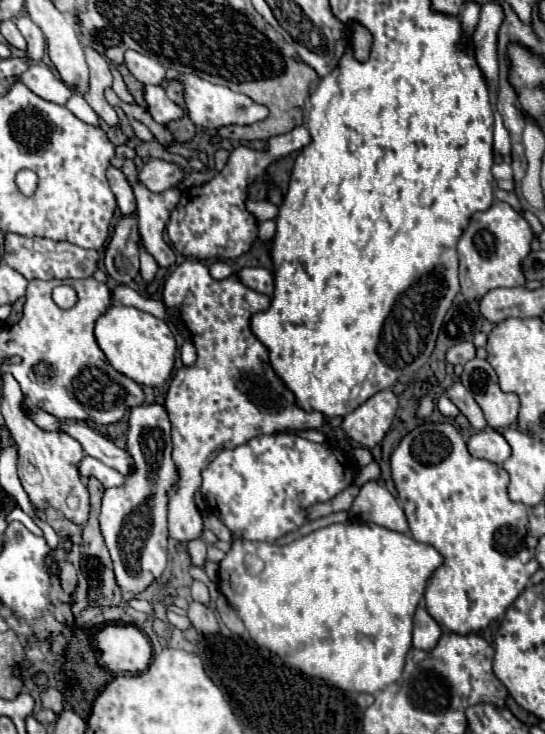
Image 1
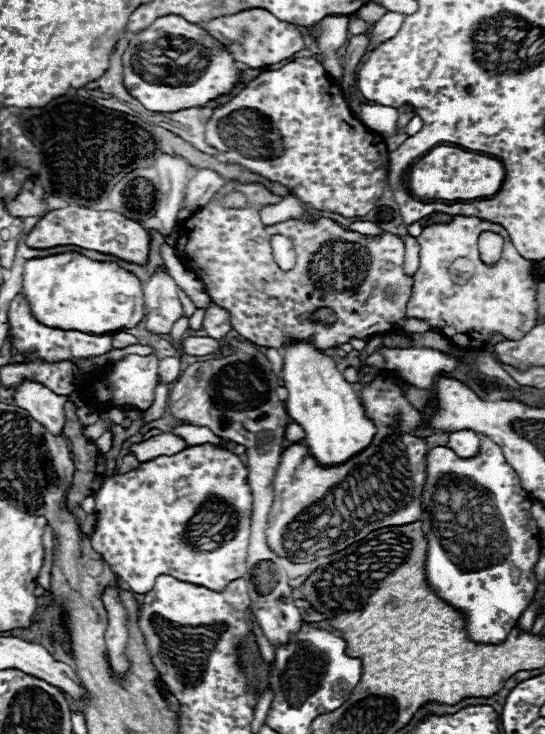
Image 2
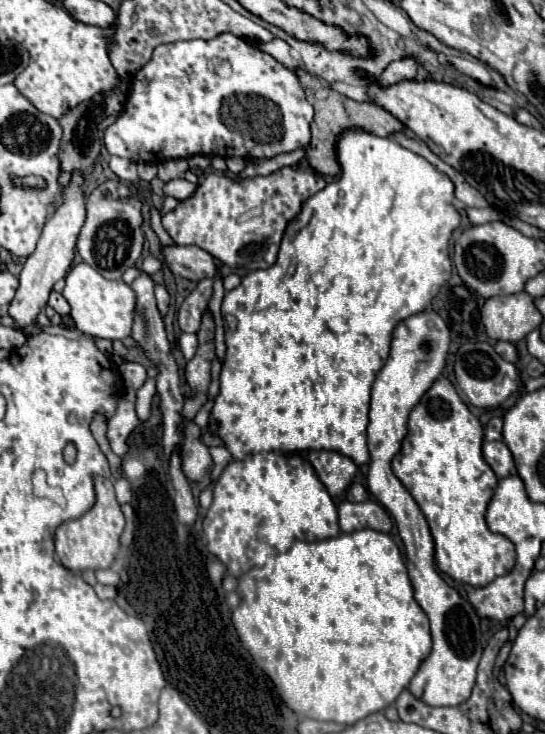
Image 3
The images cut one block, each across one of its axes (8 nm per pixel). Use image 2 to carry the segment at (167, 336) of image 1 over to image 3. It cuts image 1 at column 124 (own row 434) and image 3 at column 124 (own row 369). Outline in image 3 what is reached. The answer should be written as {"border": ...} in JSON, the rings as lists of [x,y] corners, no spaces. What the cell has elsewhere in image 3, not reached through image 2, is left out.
{"border":[[[78,262],[66,274],[66,286],[62,290],[62,296],[68,300],[72,308],[70,316],[80,332],[108,340],[122,340],[130,336],[136,296],[134,290],[122,280],[106,280],[86,262]]]}

